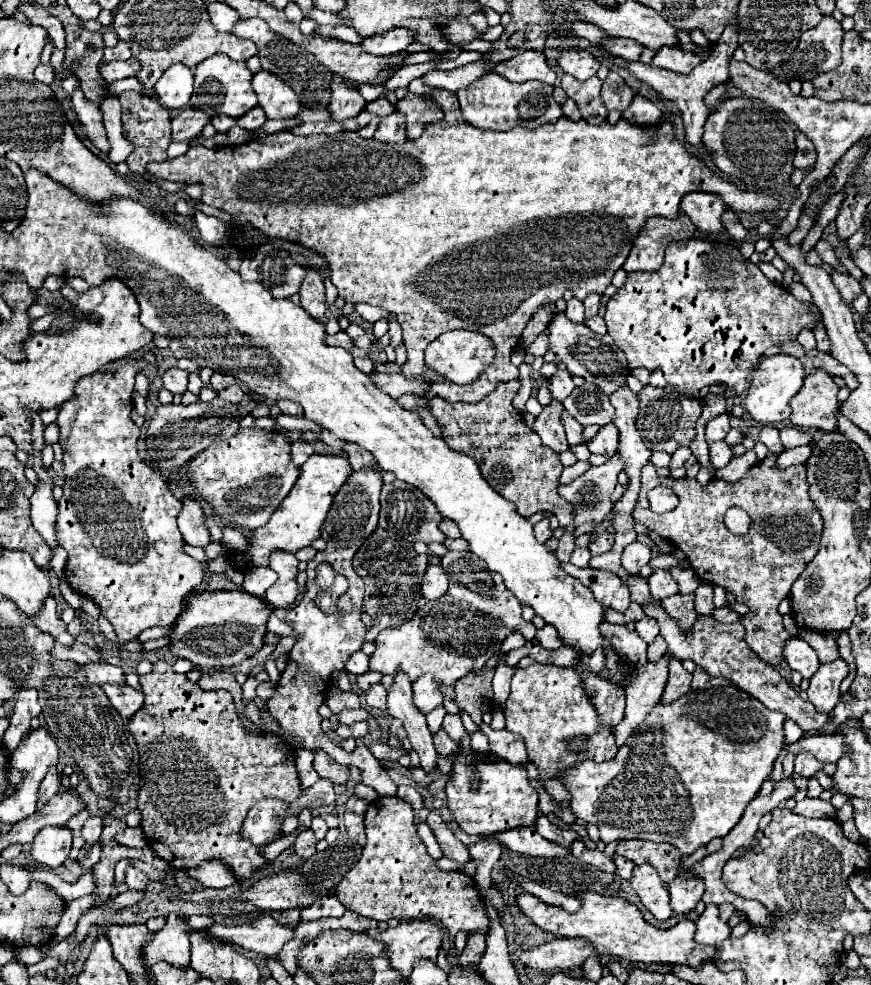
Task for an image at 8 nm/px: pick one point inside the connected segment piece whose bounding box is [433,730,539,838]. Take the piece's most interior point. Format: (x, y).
(505, 799)

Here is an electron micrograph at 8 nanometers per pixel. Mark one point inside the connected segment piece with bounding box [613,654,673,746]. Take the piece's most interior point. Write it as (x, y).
(644, 691)

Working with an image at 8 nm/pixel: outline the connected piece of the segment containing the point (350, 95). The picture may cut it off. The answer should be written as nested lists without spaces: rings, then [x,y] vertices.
[[[335,76],[331,82],[331,104],[327,110],[333,114],[333,120],[347,120],[357,116],[365,108],[365,98],[357,88],[351,88],[343,82],[343,78]]]

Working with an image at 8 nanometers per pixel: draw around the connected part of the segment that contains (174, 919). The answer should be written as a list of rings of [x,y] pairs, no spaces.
[[[171,914],[165,928],[159,930],[149,944],[145,944],[145,964],[151,966],[165,960],[173,966],[187,968],[191,956],[189,932],[193,932],[193,928],[179,914]]]

